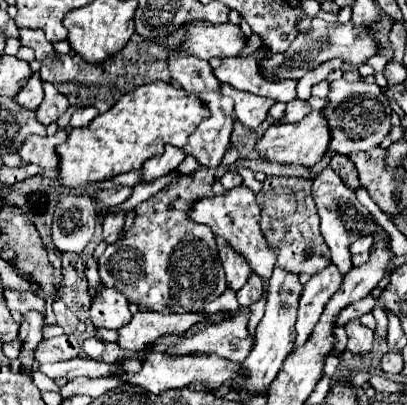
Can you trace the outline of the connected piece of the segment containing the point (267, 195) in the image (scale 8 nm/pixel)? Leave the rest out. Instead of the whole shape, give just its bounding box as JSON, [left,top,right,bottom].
[256,177,330,273]

